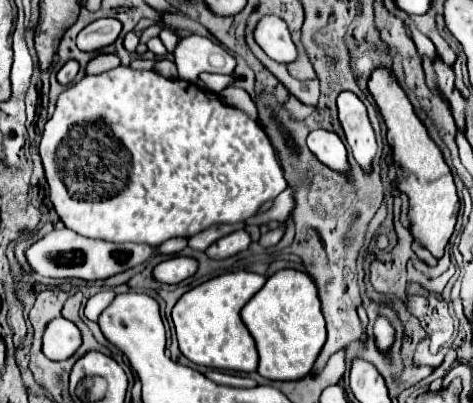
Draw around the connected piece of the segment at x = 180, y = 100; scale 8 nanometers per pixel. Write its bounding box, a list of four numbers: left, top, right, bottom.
[40,67,286,247]

